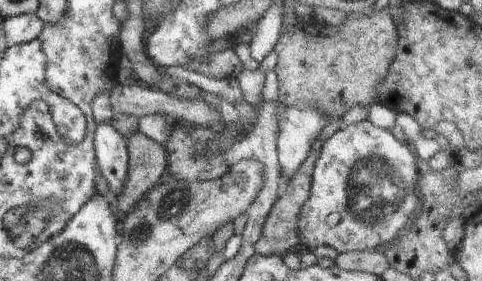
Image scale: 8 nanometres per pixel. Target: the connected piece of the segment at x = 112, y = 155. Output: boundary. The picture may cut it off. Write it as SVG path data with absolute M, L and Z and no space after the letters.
M110 123L99 124L94 131L94 152L98 170L118 197L128 172L126 139Z

